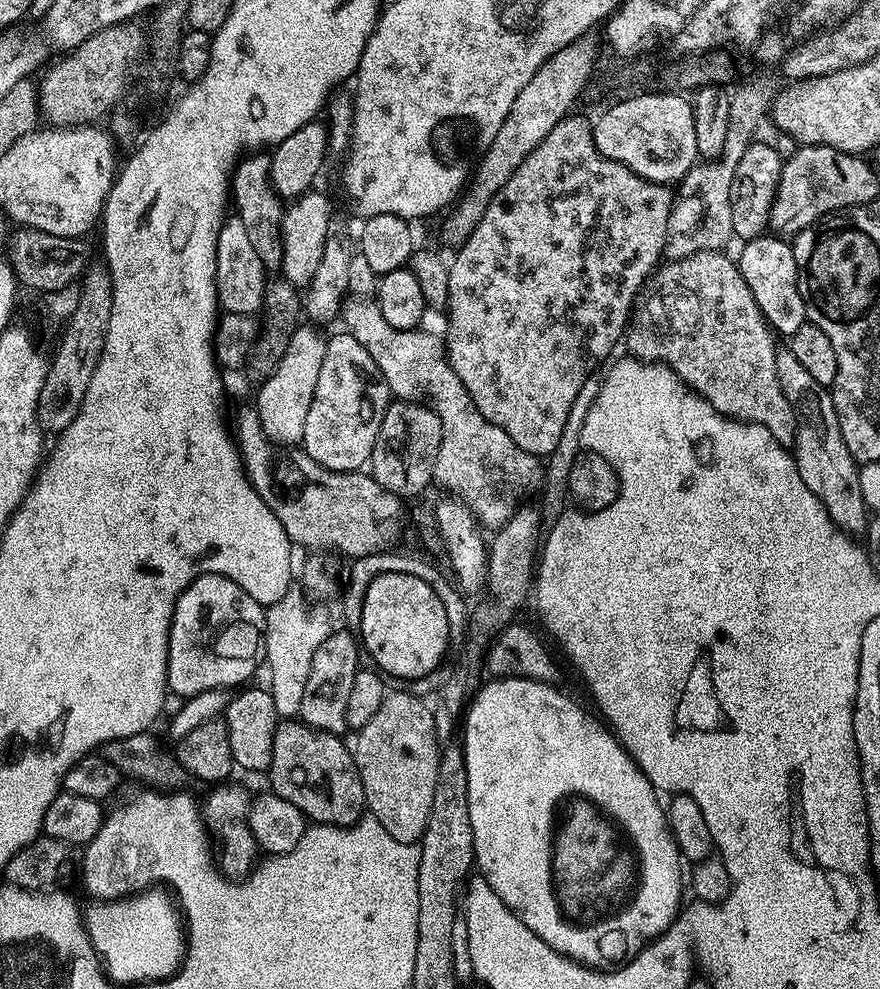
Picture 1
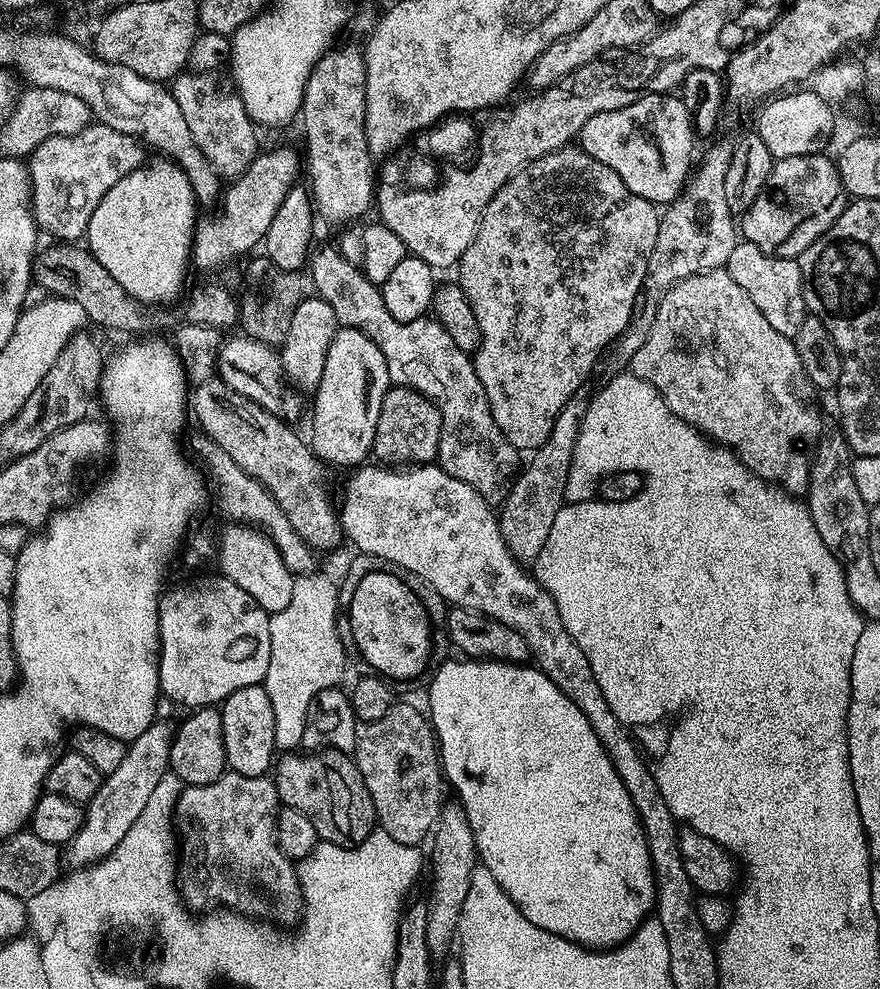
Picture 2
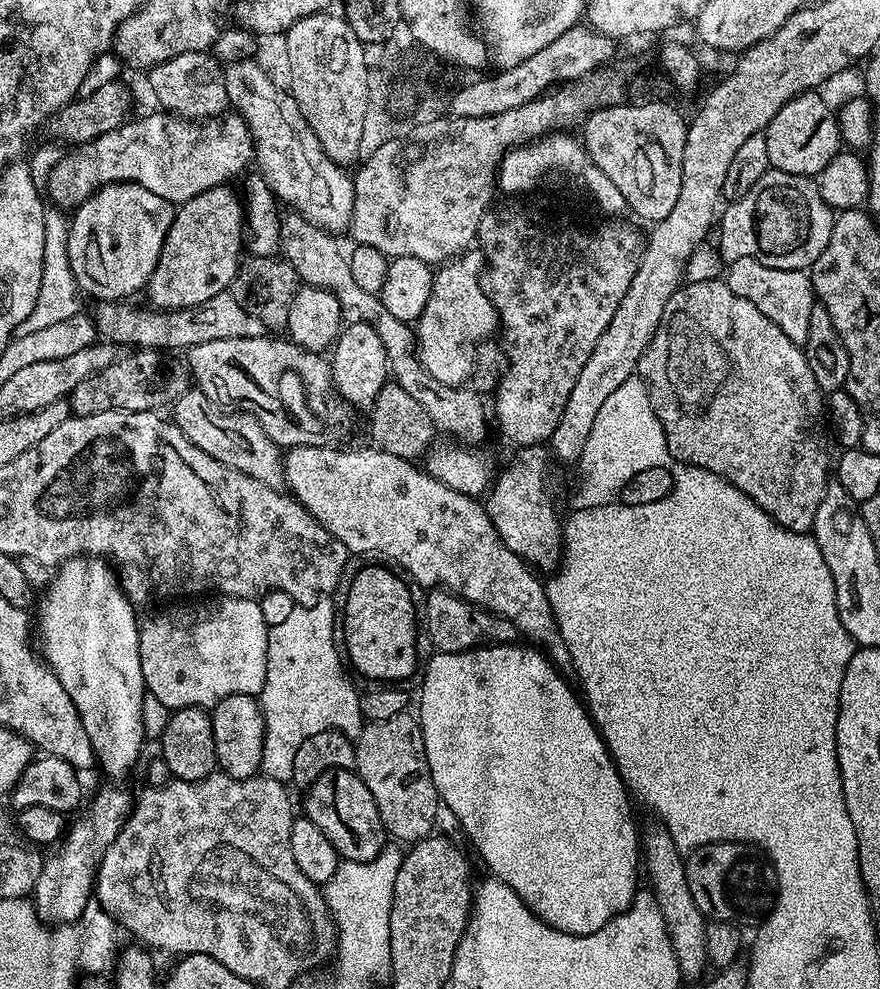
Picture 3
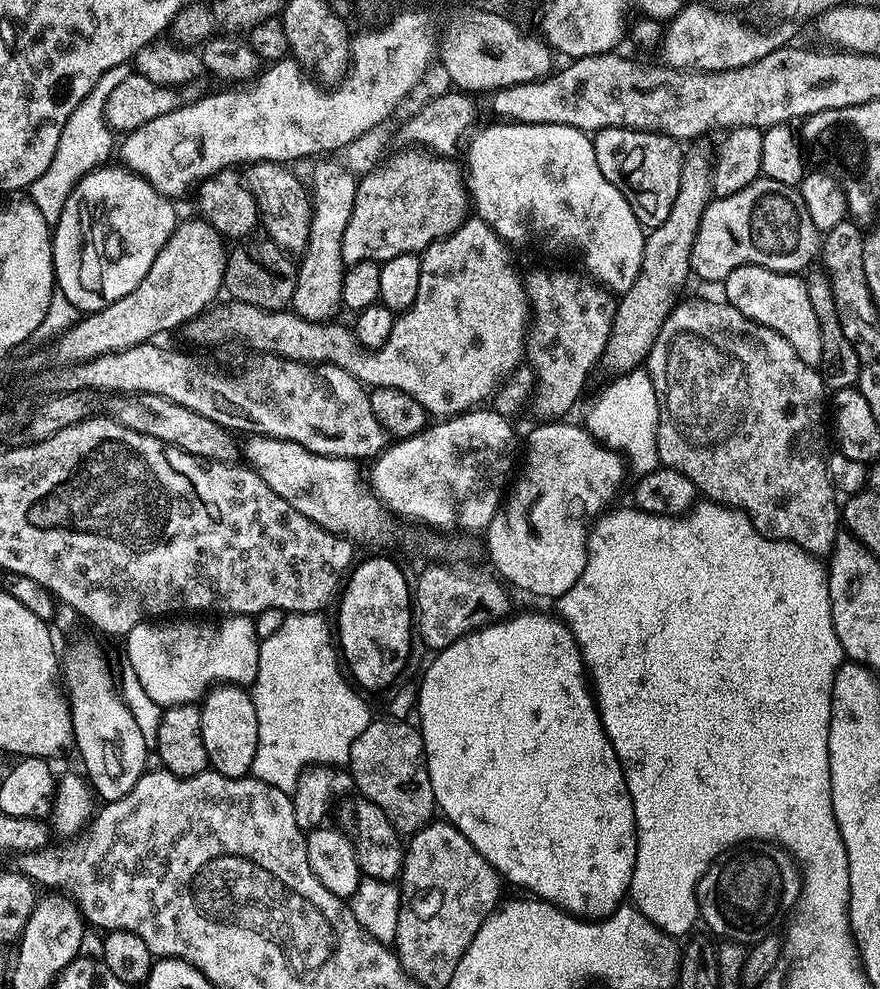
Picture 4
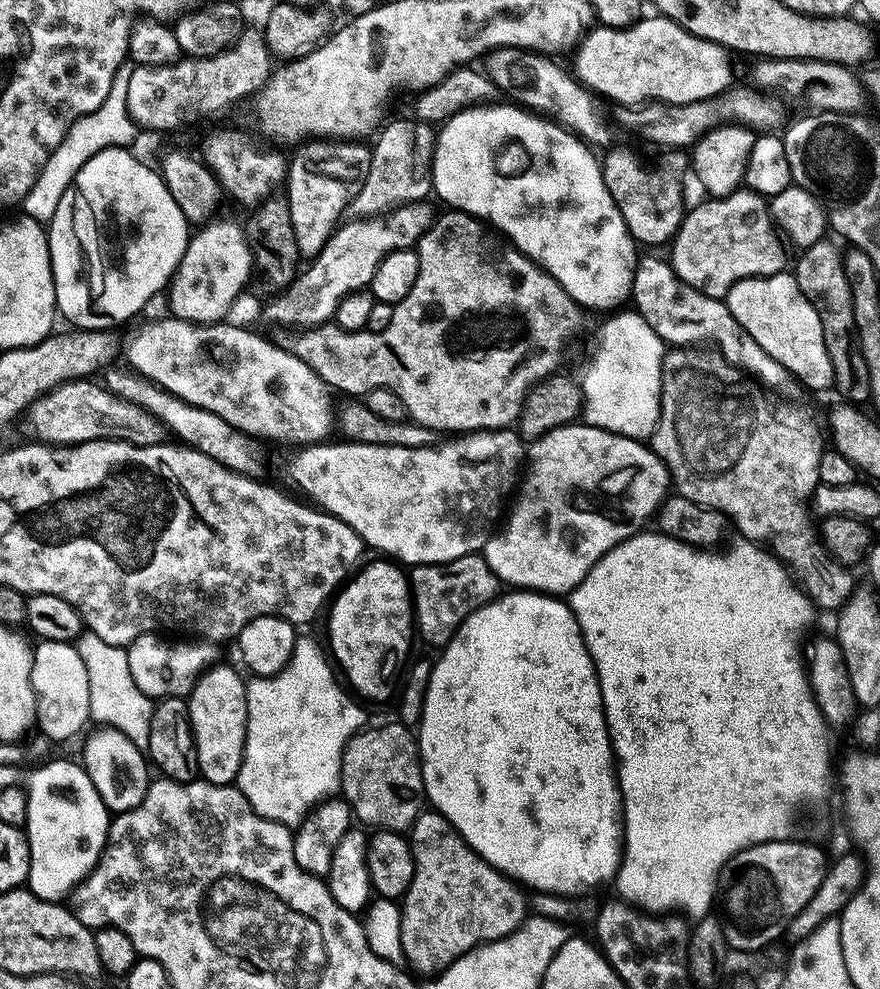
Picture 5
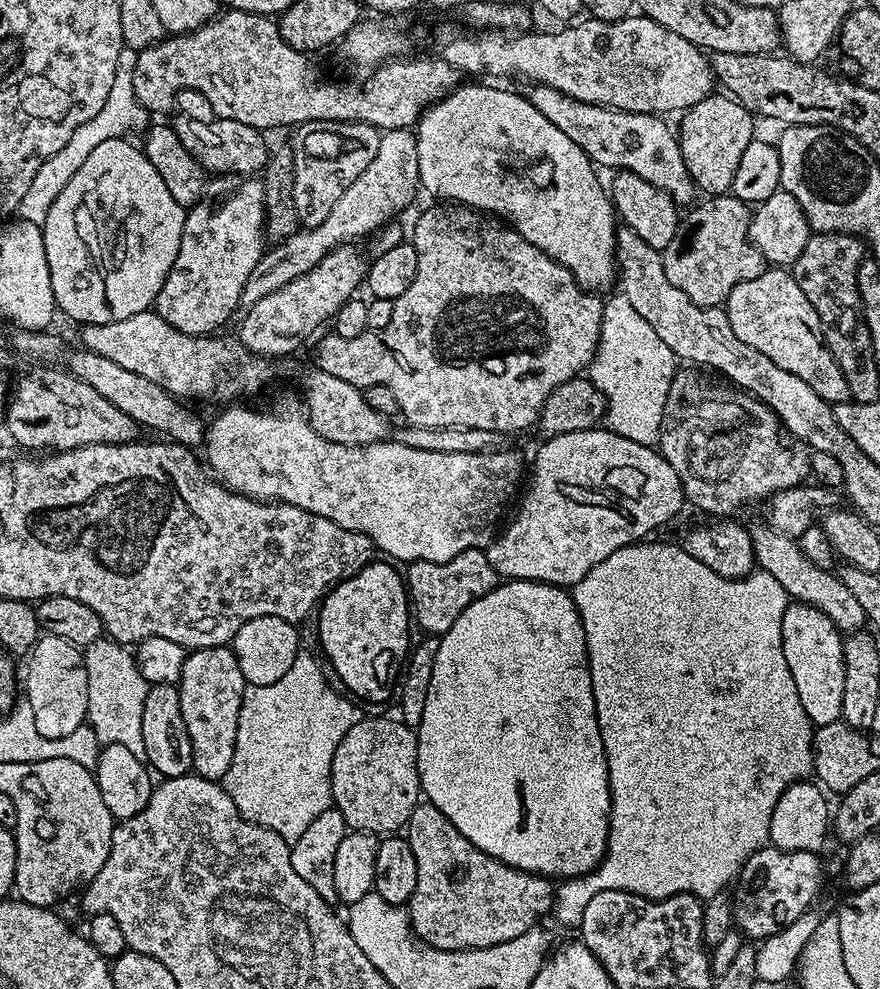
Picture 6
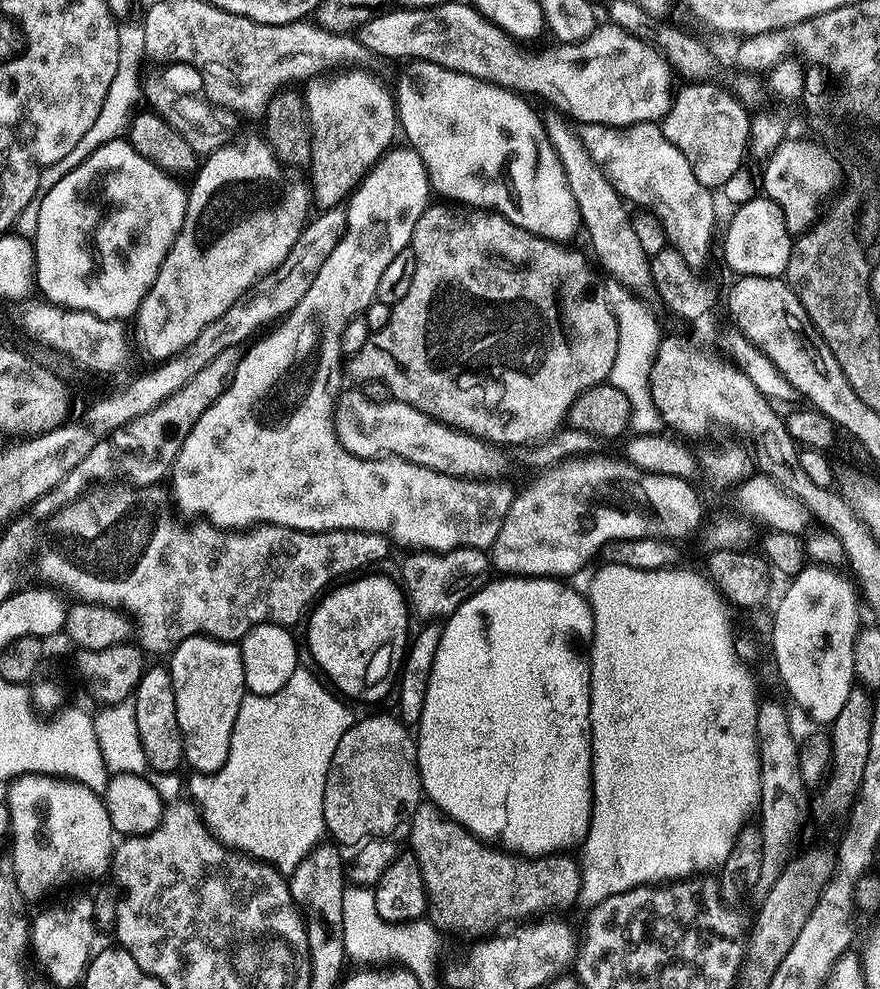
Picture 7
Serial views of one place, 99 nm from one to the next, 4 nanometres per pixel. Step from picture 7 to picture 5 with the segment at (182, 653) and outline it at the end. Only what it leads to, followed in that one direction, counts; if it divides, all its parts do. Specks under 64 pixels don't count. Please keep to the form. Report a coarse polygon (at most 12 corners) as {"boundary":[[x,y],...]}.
{"boundary":[[220,662],[186,697],[200,776],[236,783],[245,677]]}

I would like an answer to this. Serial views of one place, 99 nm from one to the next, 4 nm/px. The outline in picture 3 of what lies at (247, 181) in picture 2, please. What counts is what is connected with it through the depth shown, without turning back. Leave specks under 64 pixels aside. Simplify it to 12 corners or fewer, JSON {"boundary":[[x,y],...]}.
{"boundary":[[219,184],[175,209],[146,285],[157,310],[229,291],[246,208]]}

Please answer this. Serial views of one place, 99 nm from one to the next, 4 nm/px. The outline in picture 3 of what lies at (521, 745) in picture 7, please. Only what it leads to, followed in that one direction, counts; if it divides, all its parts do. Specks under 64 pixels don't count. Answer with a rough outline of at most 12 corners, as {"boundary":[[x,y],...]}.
{"boundary":[[539,647],[436,652],[443,807],[539,920],[638,895],[629,789]]}

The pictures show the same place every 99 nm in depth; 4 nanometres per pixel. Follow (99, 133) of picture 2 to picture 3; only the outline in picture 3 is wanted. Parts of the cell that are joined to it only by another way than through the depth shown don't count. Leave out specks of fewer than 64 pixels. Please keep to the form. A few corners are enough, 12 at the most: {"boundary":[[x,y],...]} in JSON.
{"boundary":[[155,111],[79,145],[48,176],[75,210],[106,184],[179,206],[253,163],[240,115]]}

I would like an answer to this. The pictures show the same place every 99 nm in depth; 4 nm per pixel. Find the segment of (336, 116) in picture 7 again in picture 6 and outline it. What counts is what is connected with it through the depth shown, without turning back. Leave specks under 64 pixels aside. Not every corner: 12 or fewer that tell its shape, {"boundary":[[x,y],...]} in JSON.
{"boundary":[[308,120],[290,141],[294,210],[317,228],[378,154],[380,129]]}

